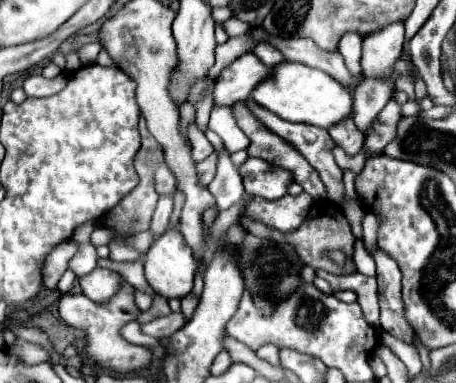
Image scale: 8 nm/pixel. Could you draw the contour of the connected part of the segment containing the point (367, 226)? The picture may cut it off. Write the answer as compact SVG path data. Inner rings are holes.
M366 212L364 220L362 220L362 226L364 226L364 244L374 244L376 242L376 236L378 236L378 226L380 226L380 218L374 214L374 212Z

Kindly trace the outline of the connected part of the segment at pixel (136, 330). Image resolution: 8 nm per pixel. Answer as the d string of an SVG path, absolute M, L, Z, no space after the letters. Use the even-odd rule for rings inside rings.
M128 322L128 324L124 326L122 334L124 334L124 338L126 338L128 342L132 342L132 344L140 344L140 346L154 346L154 344L158 344L154 338L144 336L144 334L140 332L140 324L138 324L138 322Z

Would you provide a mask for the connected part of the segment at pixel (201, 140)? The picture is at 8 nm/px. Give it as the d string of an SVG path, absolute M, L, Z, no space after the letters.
M196 122L188 124L188 140L192 144L192 156L210 156L214 152L212 144L204 136L204 132L196 126Z

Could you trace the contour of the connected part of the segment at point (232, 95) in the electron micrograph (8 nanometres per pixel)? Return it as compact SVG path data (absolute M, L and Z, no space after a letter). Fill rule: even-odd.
M240 56L234 60L214 82L214 104L232 106L240 100L248 100L252 88L268 76L270 68L262 64L258 56Z

